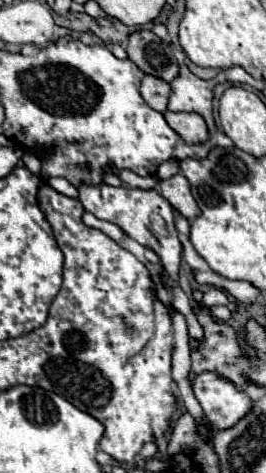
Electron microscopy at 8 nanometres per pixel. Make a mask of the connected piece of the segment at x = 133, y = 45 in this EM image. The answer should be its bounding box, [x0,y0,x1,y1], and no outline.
[127,30,179,82]

